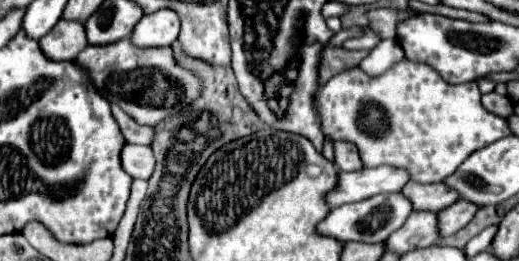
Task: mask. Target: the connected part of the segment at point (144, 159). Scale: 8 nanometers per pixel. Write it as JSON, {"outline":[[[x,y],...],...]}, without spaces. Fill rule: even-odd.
{"outline":[[[125,144],[121,150],[121,166],[129,176],[147,180],[153,174],[153,150],[149,146]]]}

